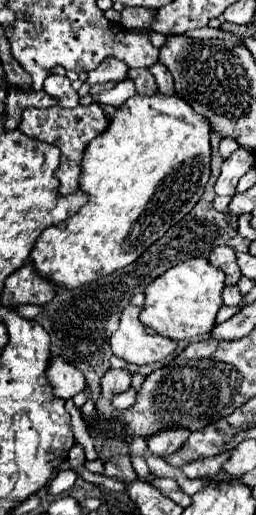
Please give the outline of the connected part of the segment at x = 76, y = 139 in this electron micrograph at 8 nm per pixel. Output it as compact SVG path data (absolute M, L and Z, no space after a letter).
M78 105L76 109L60 109L60 107L48 107L48 109L26 109L22 113L22 123L20 123L20 131L32 139L56 145L62 151L62 159L60 159L60 167L56 171L56 179L60 181L60 193L68 195L74 193L78 189L78 179L80 179L80 161L84 157L84 151L88 147L88 143L102 135L108 127L108 119L104 117L102 109L98 105Z

